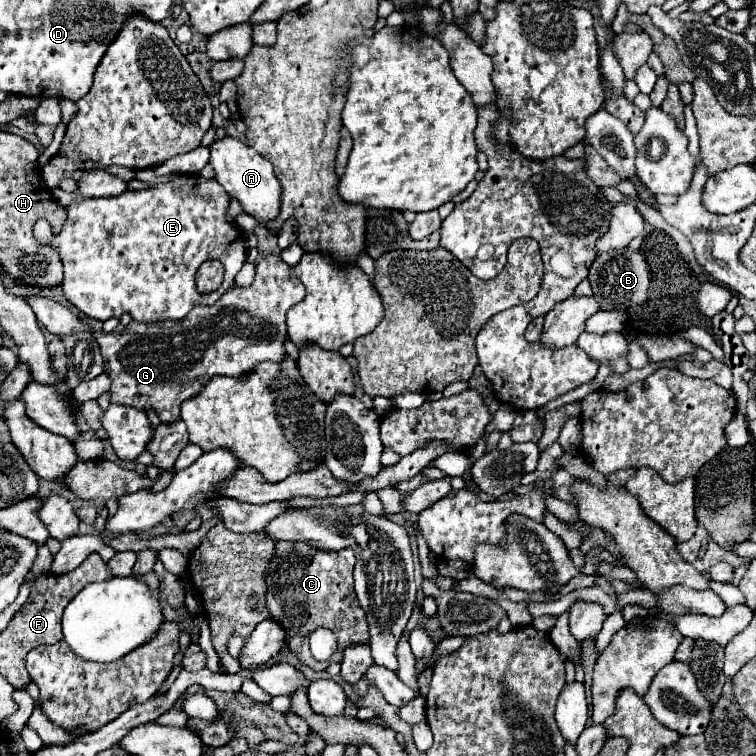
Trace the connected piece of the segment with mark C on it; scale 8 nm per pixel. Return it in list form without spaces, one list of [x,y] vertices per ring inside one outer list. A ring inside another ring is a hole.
[[[277,541],[275,553],[265,571],[267,583],[267,609],[271,619],[275,619],[285,629],[287,647],[295,653],[295,657],[311,667],[313,671],[323,671],[329,663],[319,663],[313,659],[309,647],[301,647],[297,643],[289,643],[293,637],[309,637],[315,629],[327,627],[339,639],[339,651],[333,659],[337,663],[343,661],[343,647],[347,643],[367,643],[369,645],[369,627],[365,611],[359,607],[353,591],[353,567],[355,553],[351,549],[341,551],[319,551],[307,547],[307,543],[299,541]]]

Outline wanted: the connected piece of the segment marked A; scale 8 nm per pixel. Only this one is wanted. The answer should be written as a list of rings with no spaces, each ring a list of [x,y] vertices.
[[[223,137],[221,141],[215,141],[211,145],[211,167],[215,169],[217,183],[241,203],[243,211],[251,217],[255,217],[263,227],[269,221],[275,221],[279,217],[281,209],[281,183],[273,173],[273,167],[267,159],[263,159],[259,153],[253,151],[253,147],[241,143],[235,137]]]

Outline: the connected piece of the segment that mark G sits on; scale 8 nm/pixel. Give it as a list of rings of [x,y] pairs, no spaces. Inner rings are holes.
[[[265,255],[255,263],[255,277],[249,287],[231,287],[219,303],[211,307],[195,307],[185,319],[179,323],[135,323],[131,321],[121,331],[105,333],[105,331],[93,331],[79,315],[75,315],[71,309],[45,299],[45,297],[31,297],[27,303],[33,307],[37,321],[51,331],[53,335],[65,335],[65,333],[79,333],[89,331],[95,335],[99,349],[105,359],[105,373],[111,377],[111,403],[121,403],[135,409],[153,409],[161,423],[175,423],[179,421],[179,405],[187,399],[193,399],[201,389],[203,383],[211,381],[217,375],[225,377],[245,377],[249,375],[255,365],[261,361],[279,361],[285,359],[285,341],[287,341],[287,327],[285,327],[285,313],[291,305],[299,303],[305,297],[305,287],[291,275],[289,265],[279,255]]]

